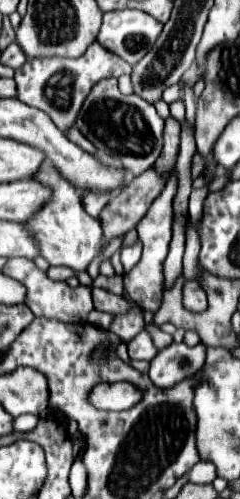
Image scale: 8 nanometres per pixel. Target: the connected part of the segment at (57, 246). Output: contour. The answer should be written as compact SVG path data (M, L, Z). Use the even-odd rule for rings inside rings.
M43 163L43 171L39 171L37 179L43 179L43 183L55 183L55 195L51 197L51 203L47 203L47 207L43 207L35 219L27 221L27 227L39 235L41 255L51 265L63 265L73 271L87 271L89 263L105 247L101 225L83 211L83 205L79 203L79 191L75 191L75 187L71 187L71 183L53 171L47 163Z

